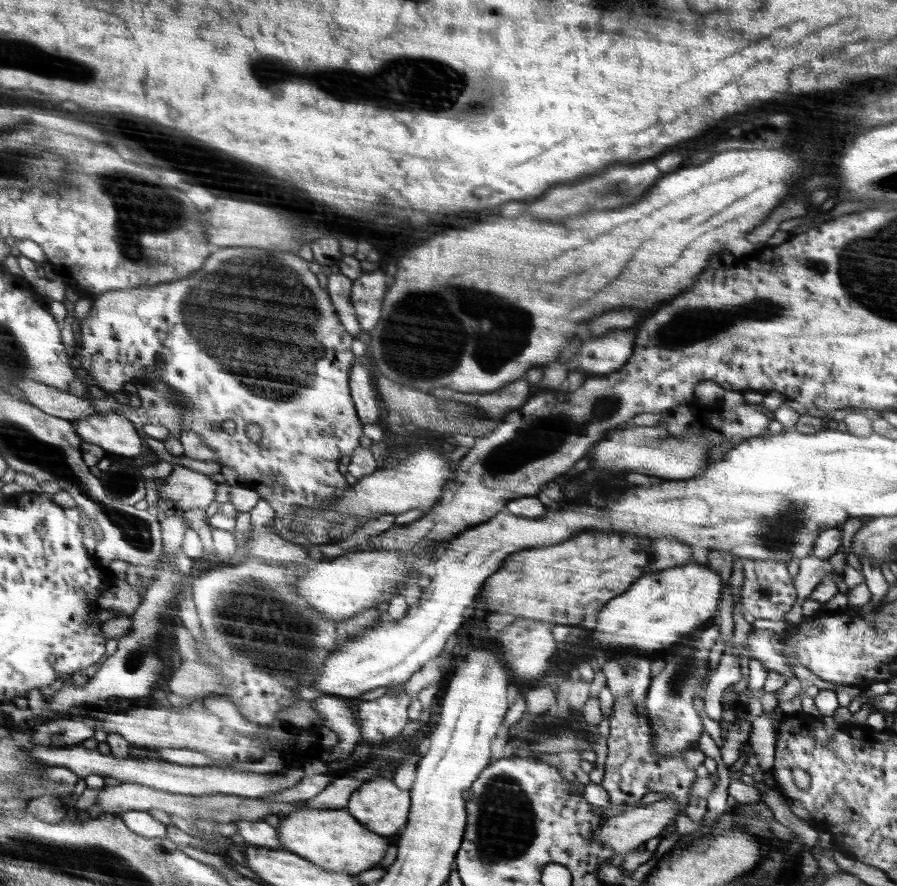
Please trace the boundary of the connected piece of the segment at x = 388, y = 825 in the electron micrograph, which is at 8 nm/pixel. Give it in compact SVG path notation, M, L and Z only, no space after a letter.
M370 778L368 782L360 785L354 794L350 795L350 802L348 802L348 812L354 812L354 816L358 816L358 820L382 836L390 836L396 834L398 828L402 828L404 824L409 822L408 812L410 811L410 804L412 803L412 796L408 790L400 790L392 779L386 778Z

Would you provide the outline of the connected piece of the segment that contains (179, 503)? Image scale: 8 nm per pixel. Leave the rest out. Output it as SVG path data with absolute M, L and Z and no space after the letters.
M176 464L168 472L168 480L160 488L160 495L163 500L172 501L174 508L180 507L186 511L207 509L216 502L219 485L210 475Z

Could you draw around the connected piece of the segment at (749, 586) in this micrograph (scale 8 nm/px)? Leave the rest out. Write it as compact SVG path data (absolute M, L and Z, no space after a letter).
M744 559L744 581L741 589L742 612L752 614L754 618L768 620L784 619L797 600L797 591L794 579L787 569L788 563L784 560L750 560Z

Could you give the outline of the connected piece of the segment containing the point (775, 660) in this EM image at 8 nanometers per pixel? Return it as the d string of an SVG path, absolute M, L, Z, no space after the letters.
M759 629L750 633L750 639L748 639L750 642L749 658L759 660L769 671L782 674L786 681L792 680L795 675L786 664L782 653L772 648L772 641L770 641L772 634L775 632L770 629Z

